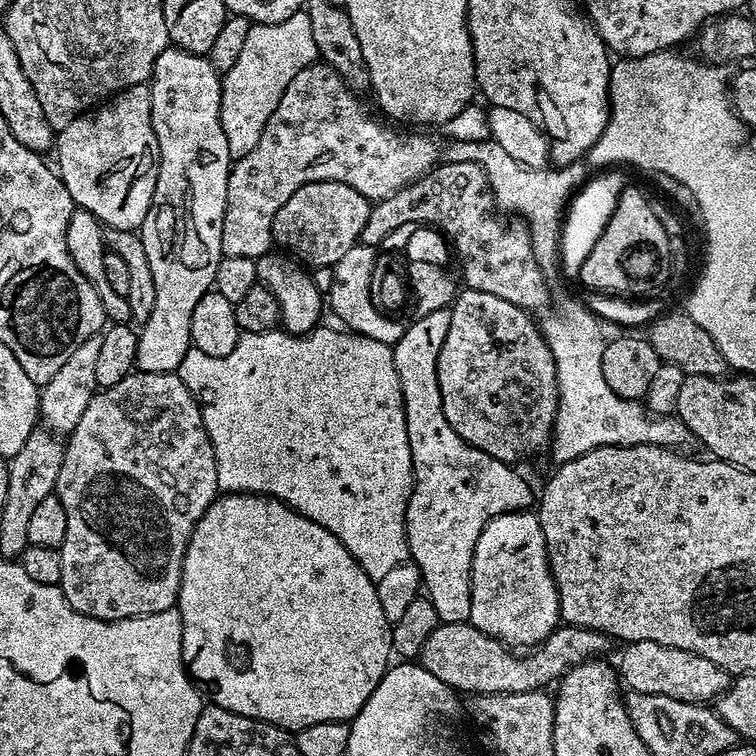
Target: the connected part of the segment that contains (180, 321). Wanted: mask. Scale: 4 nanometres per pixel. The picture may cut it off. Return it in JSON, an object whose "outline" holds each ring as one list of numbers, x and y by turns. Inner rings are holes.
{"outline":[[170,46,152,71,152,122,160,147,160,169,151,206,140,229,150,271,154,278,154,306,137,333,135,367,146,373,177,371,191,347,190,319,202,294,215,283,221,250,222,218,225,217,226,186,234,163,220,121,221,73,207,55,195,56]]}

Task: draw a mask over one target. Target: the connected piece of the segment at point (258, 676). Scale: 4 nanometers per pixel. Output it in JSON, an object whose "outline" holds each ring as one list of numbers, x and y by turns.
{"outline":[[230,492,217,495,216,499,202,514,192,532,190,542,186,546,186,554,182,562,180,574,180,592,176,603,182,622,182,658,188,675,201,689,208,691,207,699,218,707,224,707,235,715,260,720,276,727,287,729,295,734,306,726,315,726,317,722,334,722,342,720,351,722,366,706,370,694,378,686,393,659,392,629,386,614,382,614,382,606,378,602,376,585,358,566,358,562,318,522,295,512,289,504,273,500,271,496,262,496,255,492]]}

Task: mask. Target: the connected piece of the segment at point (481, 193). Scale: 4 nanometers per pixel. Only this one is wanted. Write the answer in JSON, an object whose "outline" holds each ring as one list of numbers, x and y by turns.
{"outline":[[442,164,413,184,375,201,368,209,359,243,383,245,386,234,407,224,441,228,456,247,460,272,464,275,463,287,496,294,525,310,542,307,548,300,548,288,544,285,546,276,533,258,527,225,516,218,496,216,498,205,483,168,477,164]]}

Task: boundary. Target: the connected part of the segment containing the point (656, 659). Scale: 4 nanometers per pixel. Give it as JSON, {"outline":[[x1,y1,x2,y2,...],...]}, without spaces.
{"outline":[[658,642,625,643,623,648,624,653,618,663,618,676,625,689,641,691,642,694,665,695,701,705,729,691,730,674,714,666,710,658,690,654,686,650,674,650,670,646,658,646]]}

